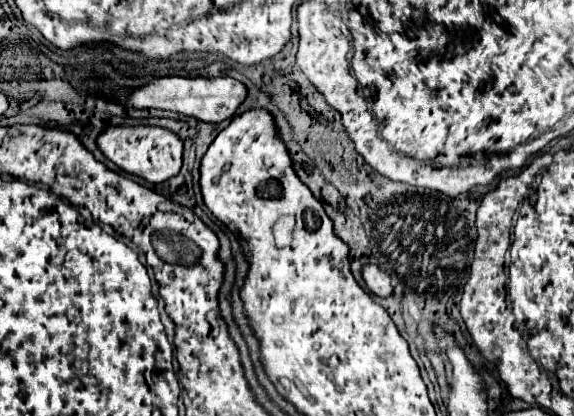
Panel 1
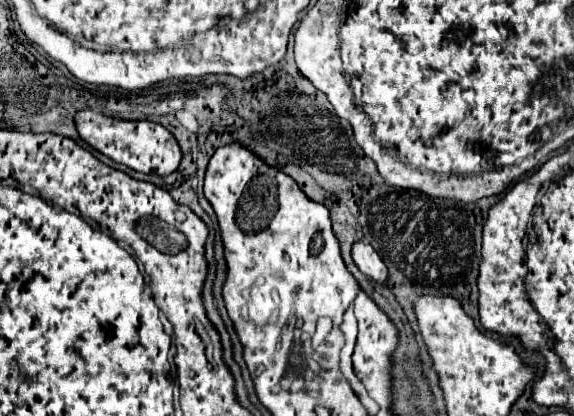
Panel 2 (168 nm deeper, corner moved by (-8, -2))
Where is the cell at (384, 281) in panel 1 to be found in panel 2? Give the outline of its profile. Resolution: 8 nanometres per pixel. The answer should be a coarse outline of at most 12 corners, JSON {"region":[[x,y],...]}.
{"region":[[364,240],[352,244],[352,260],[376,282],[388,270],[376,250]]}

